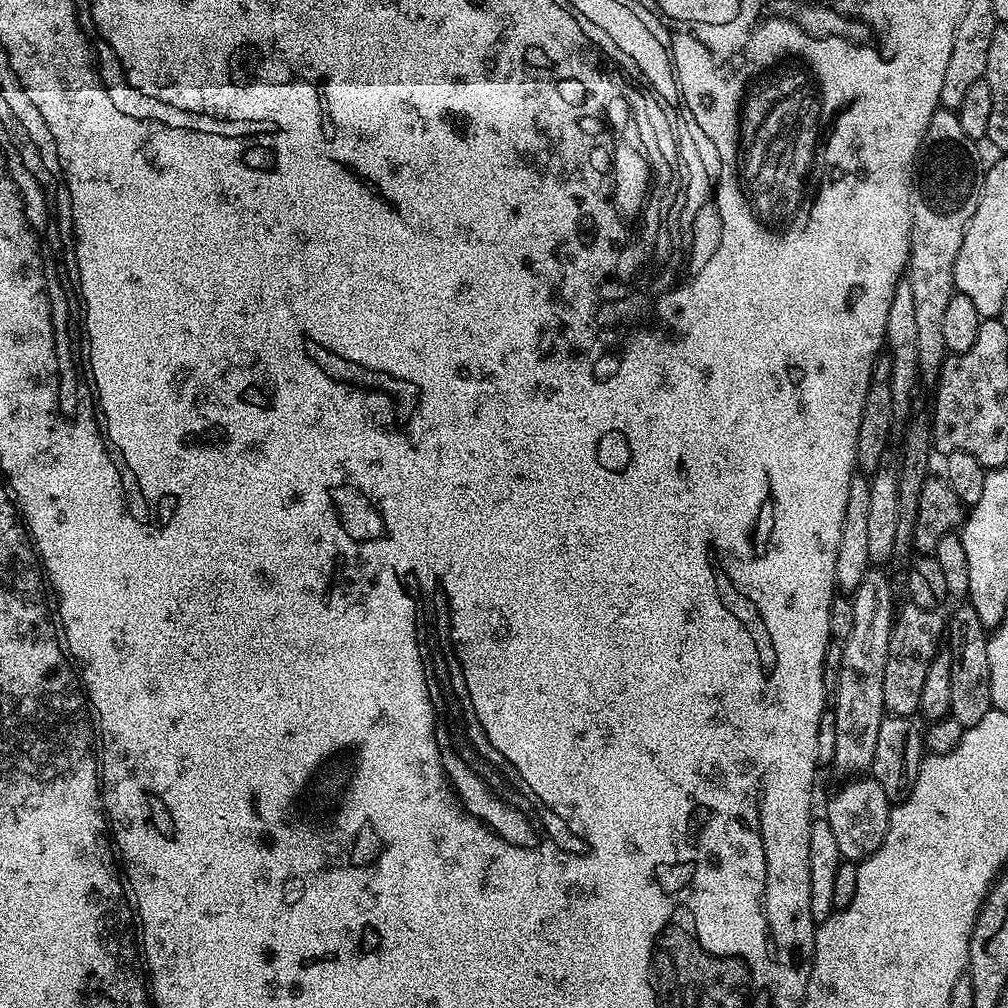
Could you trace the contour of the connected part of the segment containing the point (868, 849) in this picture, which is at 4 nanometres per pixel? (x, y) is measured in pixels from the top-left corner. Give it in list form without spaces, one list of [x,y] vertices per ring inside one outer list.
[[[848,778],[845,780],[848,781],[828,800],[826,819],[830,830],[834,830],[834,839],[838,842],[841,857],[848,862],[859,862],[870,858],[870,854],[874,854],[874,850],[878,850],[878,846],[882,846],[882,842],[886,838],[893,805],[886,798],[886,790],[882,790],[882,786],[878,786],[876,780],[871,778]]]

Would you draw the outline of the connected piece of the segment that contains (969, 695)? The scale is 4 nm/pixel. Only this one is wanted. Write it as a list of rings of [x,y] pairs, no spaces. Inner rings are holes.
[[[960,602],[956,609],[946,620],[946,648],[951,653],[952,673],[950,674],[950,706],[952,707],[951,716],[956,719],[965,729],[982,722],[986,714],[993,711],[990,692],[990,663],[987,654],[987,644],[989,633],[982,626],[982,618],[974,611],[974,606],[967,602]]]

